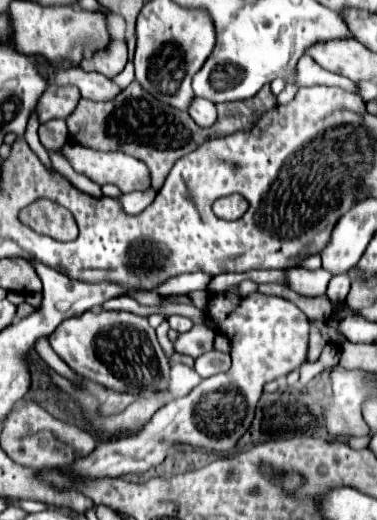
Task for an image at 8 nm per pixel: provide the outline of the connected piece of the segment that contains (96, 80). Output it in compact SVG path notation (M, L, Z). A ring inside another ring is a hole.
M77 68L53 72L51 78L57 84L75 84L75 86L79 86L83 98L95 100L95 102L109 102L115 96L119 96L119 92L121 92L121 88L115 82L103 78L101 74L83 72L83 70L77 70Z

